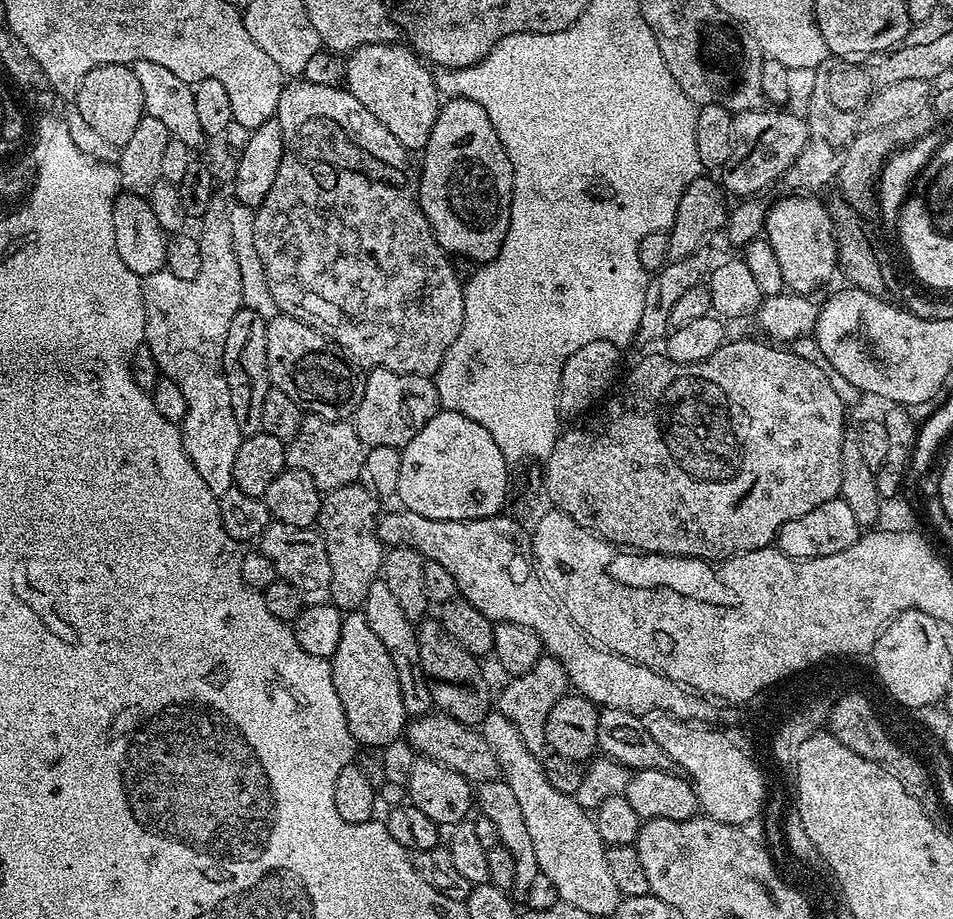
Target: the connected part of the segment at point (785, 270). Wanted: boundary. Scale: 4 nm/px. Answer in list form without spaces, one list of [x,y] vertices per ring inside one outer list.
[[[788,194],[785,200],[769,207],[764,222],[768,245],[778,258],[782,270],[784,287],[792,294],[812,294],[823,280],[828,280],[838,268],[836,258],[836,233],[828,209],[816,201],[812,194]]]

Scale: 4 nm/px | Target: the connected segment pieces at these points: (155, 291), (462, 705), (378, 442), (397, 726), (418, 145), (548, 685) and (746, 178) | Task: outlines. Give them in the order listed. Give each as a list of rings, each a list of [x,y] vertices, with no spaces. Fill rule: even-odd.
[[[216,194],[213,195],[206,214],[199,217],[198,239],[202,254],[202,270],[198,270],[195,280],[174,278],[174,274],[166,270],[150,273],[142,280],[146,347],[152,352],[157,369],[182,390],[188,409],[180,428],[180,438],[194,470],[198,470],[198,474],[208,484],[209,490],[218,498],[226,492],[233,491],[234,458],[238,458],[238,446],[242,439],[238,422],[234,422],[234,410],[230,410],[230,390],[224,377],[226,330],[230,330],[230,322],[234,322],[234,314],[240,312],[243,302],[241,275],[234,256],[228,210],[229,205],[220,194]]]
[[[425,618],[415,625],[418,642],[418,658],[422,666],[422,674],[428,683],[432,695],[432,703],[445,716],[469,726],[478,726],[490,711],[493,693],[488,693],[488,680],[480,669],[481,661],[471,656],[446,630],[439,619]]]
[[[373,368],[364,376],[364,393],[354,417],[358,438],[368,448],[394,446],[403,450],[407,444],[441,411],[436,382],[430,376],[398,374],[394,370]]]
[[[352,610],[344,616],[338,650],[330,657],[334,690],[342,702],[348,729],[357,745],[382,750],[390,742],[401,739],[406,728],[400,683],[394,662],[386,654],[386,646],[370,630],[363,611]]]
[[[403,43],[363,44],[347,53],[343,83],[404,148],[422,150],[430,138],[430,130],[434,130],[442,103],[435,75],[428,71],[429,65]]]
[[[541,654],[538,662],[530,666],[521,676],[512,676],[509,684],[495,697],[494,704],[500,713],[510,722],[514,722],[514,730],[522,736],[522,742],[537,754],[546,748],[546,718],[550,718],[550,710],[554,710],[554,702],[569,691],[570,685],[566,670],[555,656]]]
[[[757,110],[755,112],[738,112],[734,115],[734,146],[730,146],[730,158],[726,158],[724,167],[719,169],[718,180],[725,193],[736,195],[736,198],[752,198],[763,188],[772,183],[783,181],[785,174],[794,166],[798,154],[808,141],[808,121],[803,115],[795,116],[788,110]]]

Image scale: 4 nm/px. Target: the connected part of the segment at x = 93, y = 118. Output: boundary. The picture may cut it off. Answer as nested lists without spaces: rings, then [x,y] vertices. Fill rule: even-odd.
[[[103,64],[86,78],[82,78],[82,86],[78,86],[74,97],[76,112],[80,120],[104,144],[113,144],[116,150],[121,150],[133,137],[138,122],[146,115],[142,86],[138,78],[134,78],[134,70],[127,64]]]

